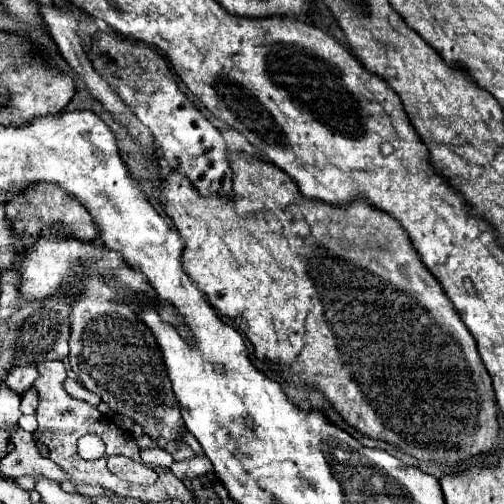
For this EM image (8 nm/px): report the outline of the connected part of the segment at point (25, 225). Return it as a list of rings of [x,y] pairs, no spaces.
[[[30,185],[30,189],[26,189],[26,193],[22,193],[22,197],[14,197],[14,203],[8,203],[8,215],[16,221],[14,229],[18,235],[22,235],[22,245],[32,245],[44,227],[48,227],[48,225],[56,227],[60,223],[62,223],[62,229],[66,229],[66,231],[74,229],[74,237],[84,243],[92,243],[98,233],[96,225],[94,225],[90,213],[84,209],[84,205],[74,201],[74,197],[70,197],[68,193],[62,193],[62,189],[58,189],[58,185]]]

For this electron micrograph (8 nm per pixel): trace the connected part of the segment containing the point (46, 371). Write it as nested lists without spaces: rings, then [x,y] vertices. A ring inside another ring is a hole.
[[[42,361],[42,365],[38,365],[38,371],[40,371],[40,377],[32,385],[32,389],[36,389],[39,394],[40,405],[36,409],[36,419],[38,419],[38,429],[34,431],[34,441],[36,443],[42,443],[44,447],[48,447],[48,457],[52,461],[56,461],[60,467],[66,467],[66,473],[70,473],[74,479],[80,479],[84,483],[96,483],[96,485],[102,485],[110,491],[116,491],[124,497],[134,497],[134,499],[140,499],[140,501],[164,501],[164,499],[182,499],[184,503],[190,503],[192,495],[188,491],[188,487],[176,479],[172,475],[170,469],[166,469],[166,483],[156,483],[156,489],[150,487],[150,493],[146,493],[146,489],[136,489],[136,487],[130,487],[128,483],[120,481],[116,475],[112,475],[106,467],[106,459],[110,455],[124,455],[124,457],[134,457],[136,461],[142,461],[140,457],[140,449],[134,441],[134,437],[130,437],[126,431],[122,431],[118,427],[118,431],[114,431],[114,425],[106,419],[102,419],[102,413],[82,401],[82,399],[74,399],[70,397],[62,383],[64,379],[68,377],[66,375],[66,365],[62,361]],[[86,433],[94,433],[98,435],[104,445],[106,445],[106,451],[102,455],[102,459],[96,459],[96,461],[84,461],[78,451],[76,451],[76,441],[86,435]],[[132,443],[132,445],[130,445]]]

